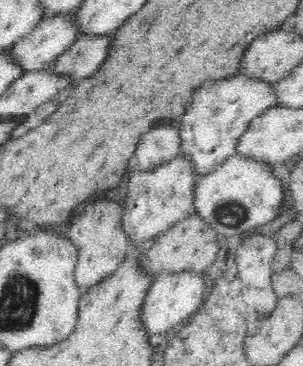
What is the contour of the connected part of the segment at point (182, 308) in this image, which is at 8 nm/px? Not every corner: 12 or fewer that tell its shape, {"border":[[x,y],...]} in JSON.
{"border":[[194,272],[154,279],[138,322],[157,340],[191,316],[205,295]]}

